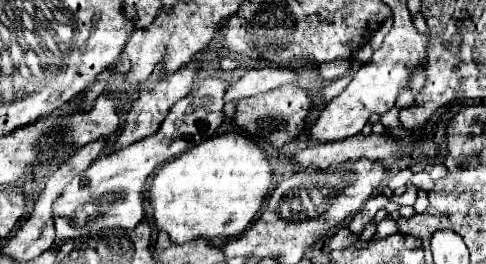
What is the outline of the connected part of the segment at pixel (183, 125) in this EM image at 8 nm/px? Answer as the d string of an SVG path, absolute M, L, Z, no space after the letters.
M204 78L196 82L192 92L170 108L156 134L150 134L148 138L142 138L122 150L98 158L84 174L78 174L52 206L56 238L80 238L84 234L92 234L104 228L132 230L138 222L142 222L146 216L144 194L148 190L148 176L162 162L184 154L198 142L208 140L216 134L216 130L224 122L224 92L226 82L220 78Z

